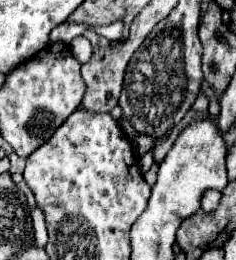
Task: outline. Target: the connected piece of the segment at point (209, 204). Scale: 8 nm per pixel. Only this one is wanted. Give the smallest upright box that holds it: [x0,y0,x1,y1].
[202,190,220,212]

